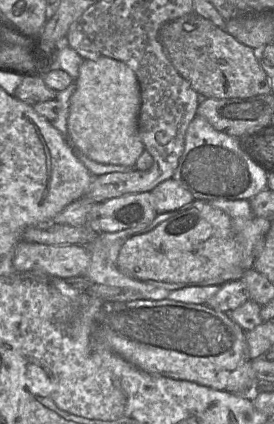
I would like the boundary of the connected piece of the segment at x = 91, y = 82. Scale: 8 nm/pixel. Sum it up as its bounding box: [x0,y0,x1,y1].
[68,55,145,167]

